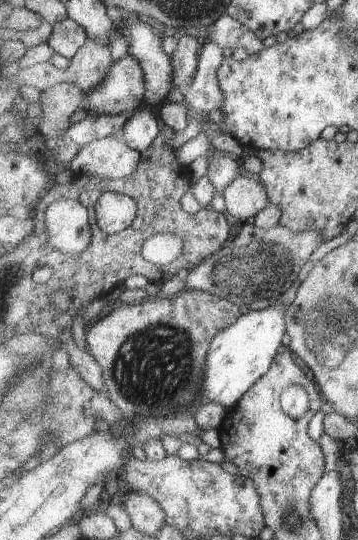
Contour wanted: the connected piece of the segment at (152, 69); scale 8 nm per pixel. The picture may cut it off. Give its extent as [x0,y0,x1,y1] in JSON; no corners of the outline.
[117,17,175,109]

